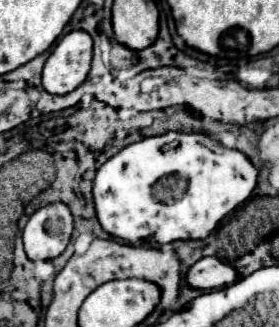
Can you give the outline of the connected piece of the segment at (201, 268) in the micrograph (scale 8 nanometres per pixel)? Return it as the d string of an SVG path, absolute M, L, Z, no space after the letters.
M203 257L187 271L187 283L195 289L221 289L235 279L237 271L217 257Z

